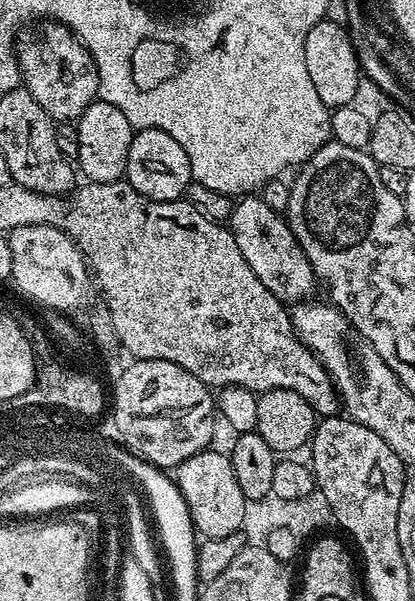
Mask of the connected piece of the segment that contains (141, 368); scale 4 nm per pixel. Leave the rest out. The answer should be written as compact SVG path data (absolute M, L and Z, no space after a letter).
M133 359L130 363L132 364L128 365L116 380L114 398L112 394L110 404L110 414L119 421L125 439L132 444L128 451L141 456L149 464L156 460L164 460L164 470L168 470L168 460L176 460L180 464L194 453L205 451L211 445L208 443L212 440L216 420L218 424L218 404L209 385L194 378L194 374L182 370L182 366L174 362Z

